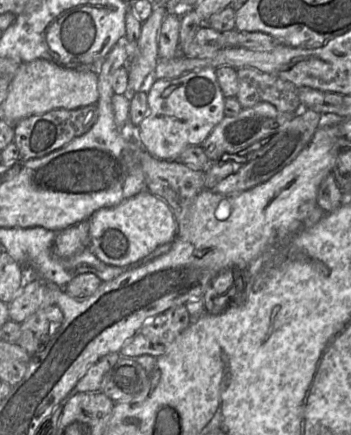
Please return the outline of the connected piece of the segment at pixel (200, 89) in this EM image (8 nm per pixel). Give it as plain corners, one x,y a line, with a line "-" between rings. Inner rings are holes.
212,67
193,70
173,79
157,79
147,100
148,115
139,125
140,140
152,156
161,160
178,161
186,147
201,146
225,116
225,97

